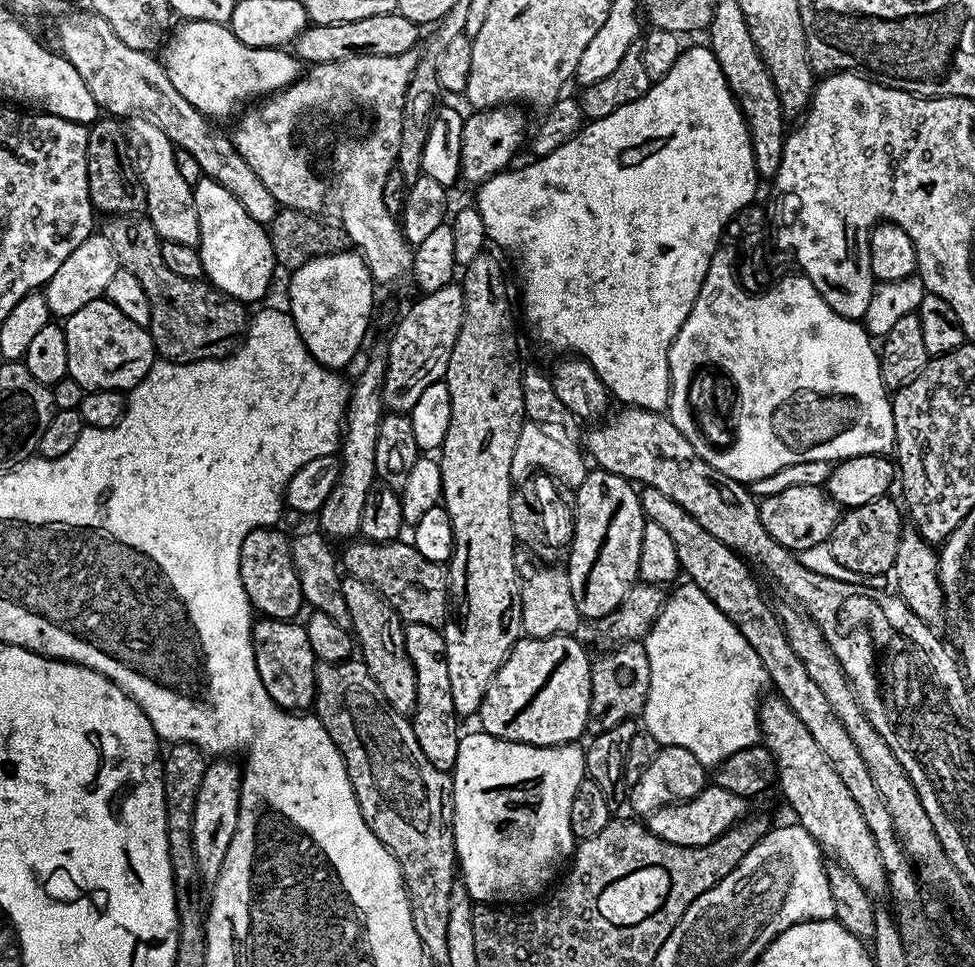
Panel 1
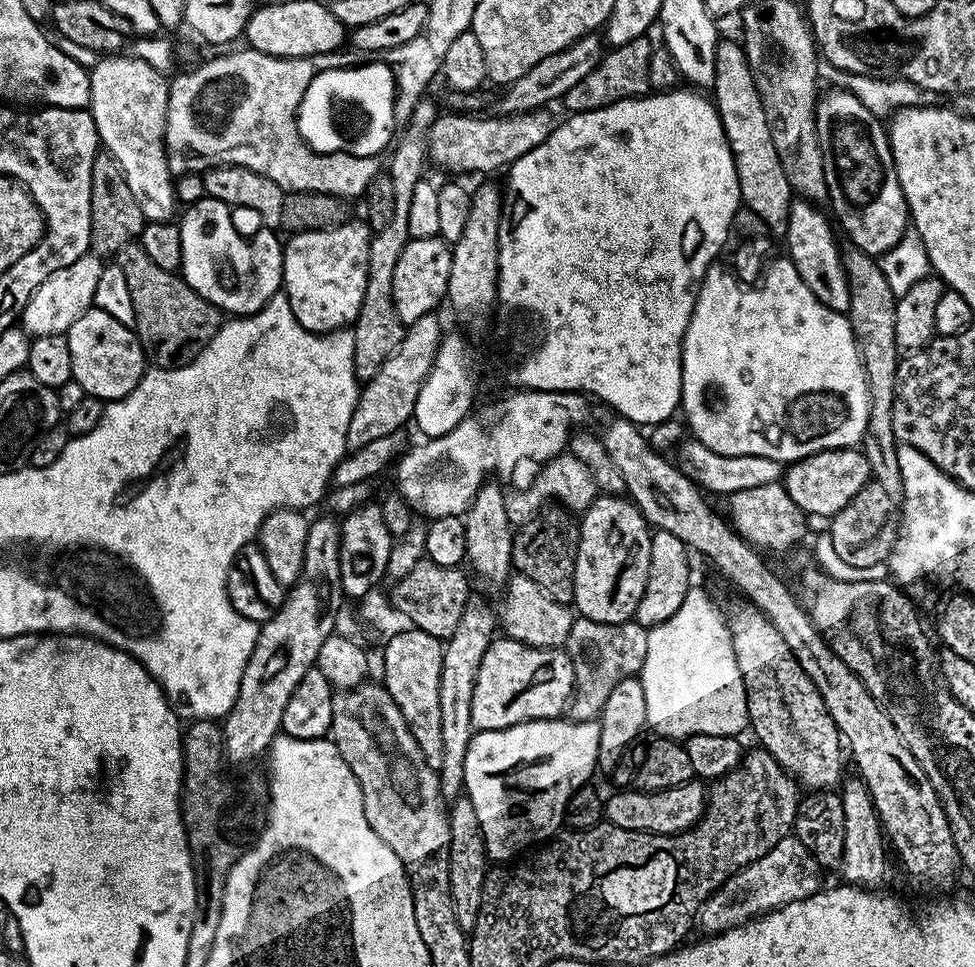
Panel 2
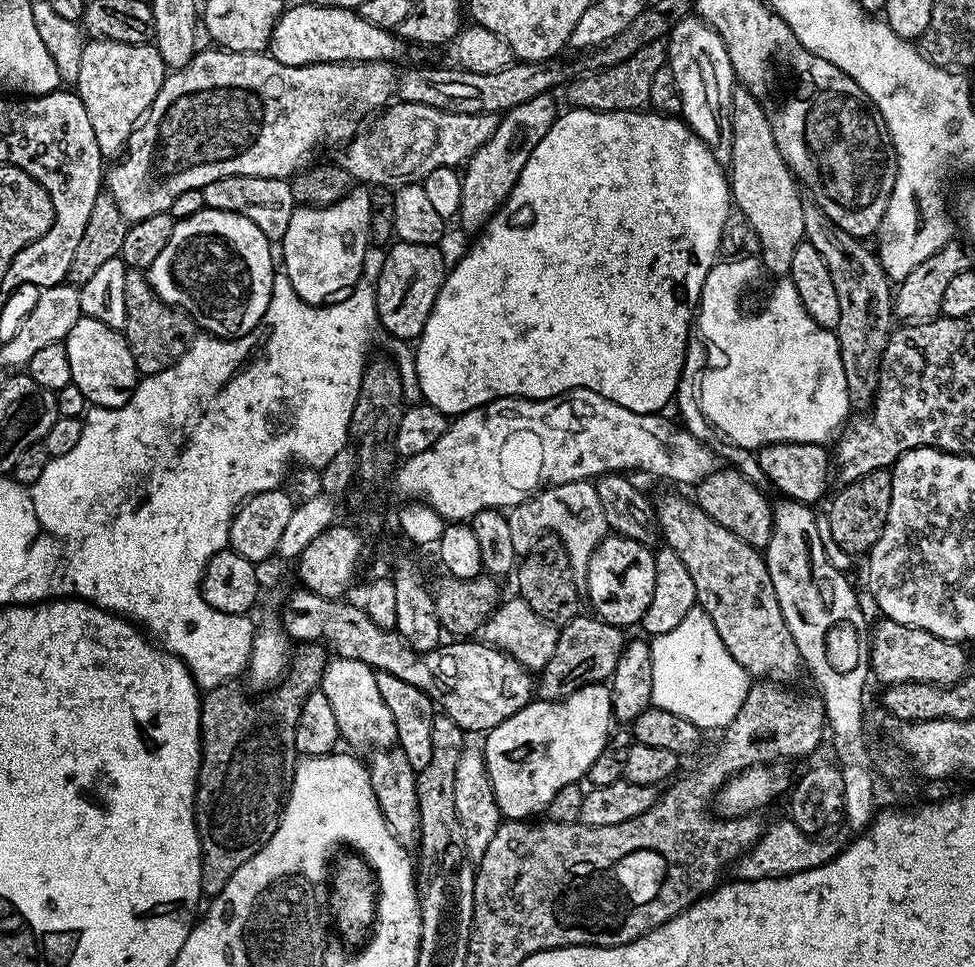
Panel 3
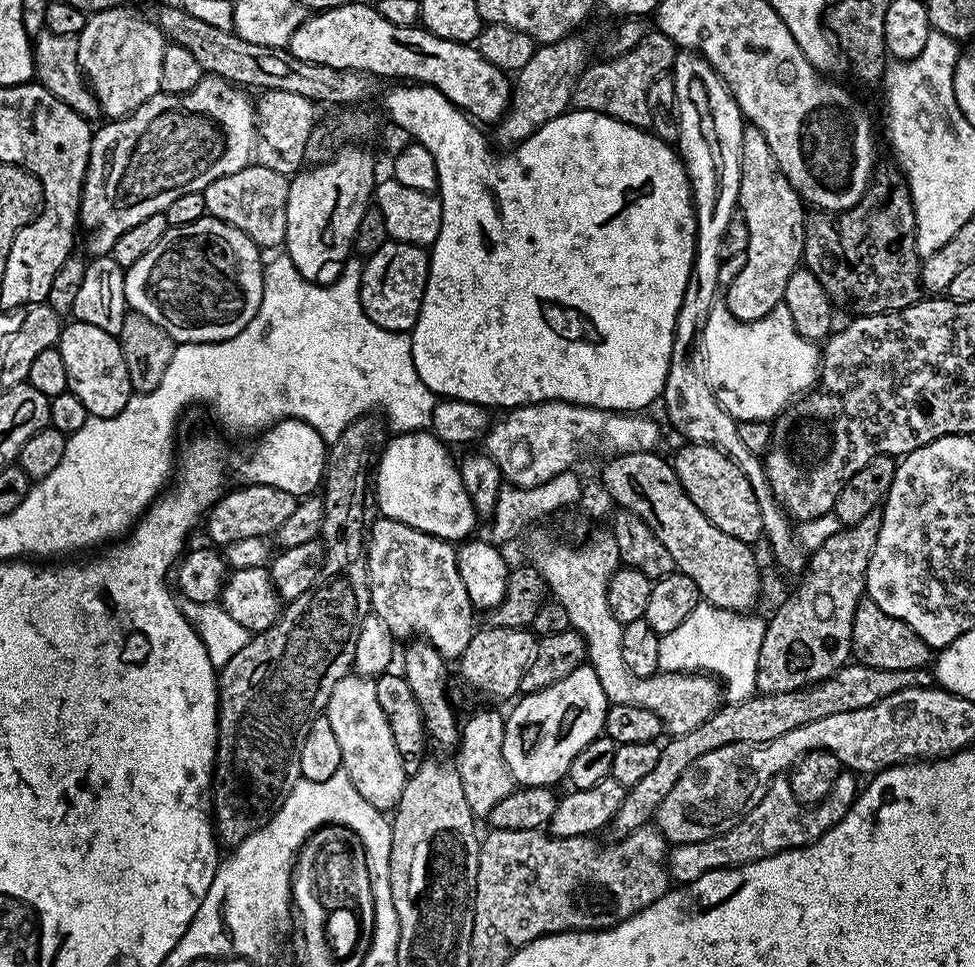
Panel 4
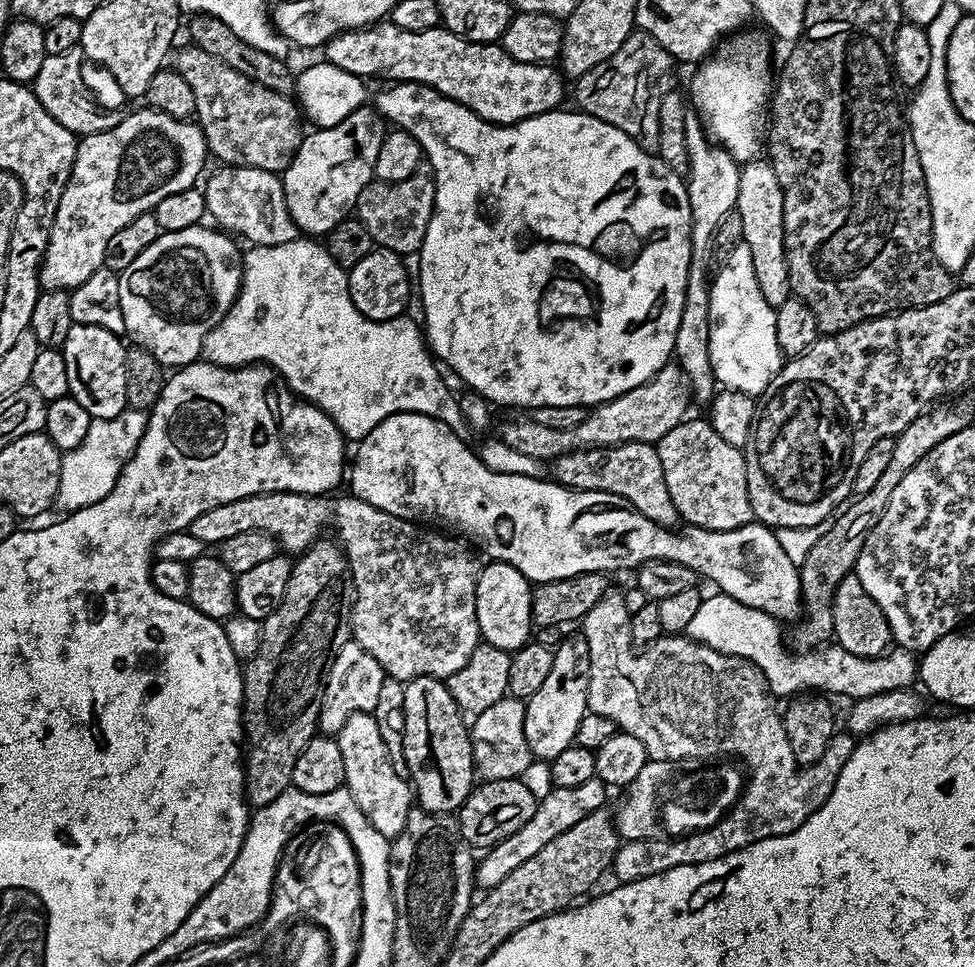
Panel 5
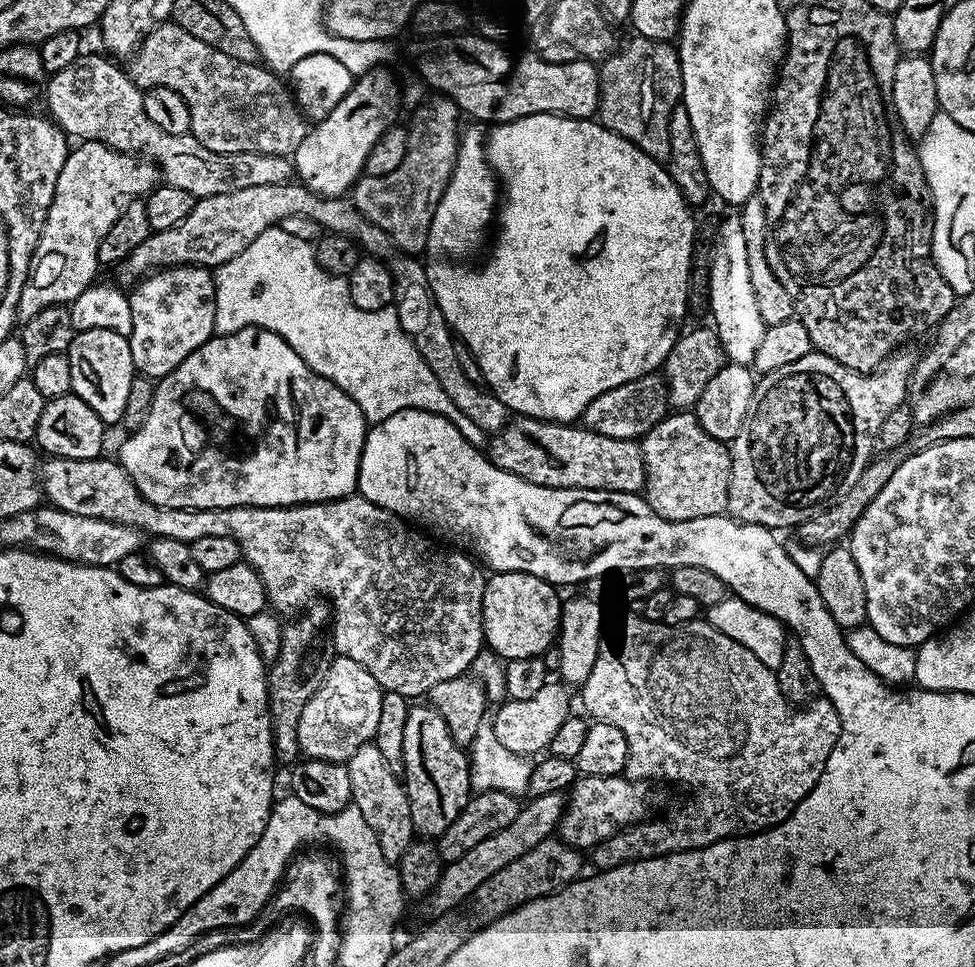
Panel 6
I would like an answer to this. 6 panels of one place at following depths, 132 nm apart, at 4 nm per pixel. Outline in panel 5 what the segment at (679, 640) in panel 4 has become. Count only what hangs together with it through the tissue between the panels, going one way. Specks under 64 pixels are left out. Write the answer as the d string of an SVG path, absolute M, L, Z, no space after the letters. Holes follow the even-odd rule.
M709 595L702 602L702 606L698 606L687 635L721 654L740 656L756 665L768 680L773 697L791 697L803 690L815 690L820 694L841 692L844 696L861 700L874 694L886 694L903 688L911 689L917 683L918 660L906 648L896 646L880 656L862 658L838 646L824 646L819 650L804 650L796 654L800 656L788 657L788 652L784 649L784 640L780 637L781 621L729 596L715 595Z

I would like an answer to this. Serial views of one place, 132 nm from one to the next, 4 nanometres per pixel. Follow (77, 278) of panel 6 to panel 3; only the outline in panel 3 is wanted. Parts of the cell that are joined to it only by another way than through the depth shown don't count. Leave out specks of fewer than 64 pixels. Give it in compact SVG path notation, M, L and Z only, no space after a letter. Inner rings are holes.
M209 47L209 52L197 51L196 57L190 63L179 70L172 70L165 75L164 84L158 90L152 107L148 109L148 115L137 124L136 129L130 134L127 145L122 155L115 161L112 169L106 172L106 192L112 197L112 201L122 210L122 214L130 222L150 218L150 214L169 211L175 199L183 191L204 188L210 182L218 178L232 176L250 176L262 178L289 179L297 172L309 167L317 158L315 148L322 145L320 132L320 108L368 108L372 113L390 104L395 97L397 71L389 61L344 61L343 63L316 63L302 67L286 66L278 62L272 55L264 52L225 52L219 47Z

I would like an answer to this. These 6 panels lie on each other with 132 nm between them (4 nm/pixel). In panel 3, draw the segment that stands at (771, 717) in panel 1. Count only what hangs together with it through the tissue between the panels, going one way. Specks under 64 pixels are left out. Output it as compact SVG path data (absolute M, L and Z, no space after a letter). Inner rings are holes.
M664 496L655 501L654 507L663 543L672 548L674 554L682 558L686 570L690 570L697 605L714 622L714 630L718 630L718 638L722 638L734 662L745 668L749 677L788 682L796 671L801 671L802 661L798 646L794 646L794 638L790 638L786 618L782 618L782 606L778 606L778 594L774 594L774 582L770 582L770 570L761 549L742 542L742 538L738 538L738 534L730 534L726 526L718 526L718 522L714 522L714 518L706 515L689 497L687 500L684 496Z

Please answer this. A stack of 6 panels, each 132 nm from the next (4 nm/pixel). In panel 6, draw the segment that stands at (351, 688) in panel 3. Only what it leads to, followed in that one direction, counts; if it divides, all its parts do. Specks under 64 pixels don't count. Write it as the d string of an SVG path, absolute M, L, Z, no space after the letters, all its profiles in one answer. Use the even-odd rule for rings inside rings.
M374 742L362 745L346 763L350 774L352 804L362 810L362 818L366 818L370 830L374 830L385 858L399 862L414 843L410 802L401 777L390 774L390 766L386 766L386 758L382 758Z

